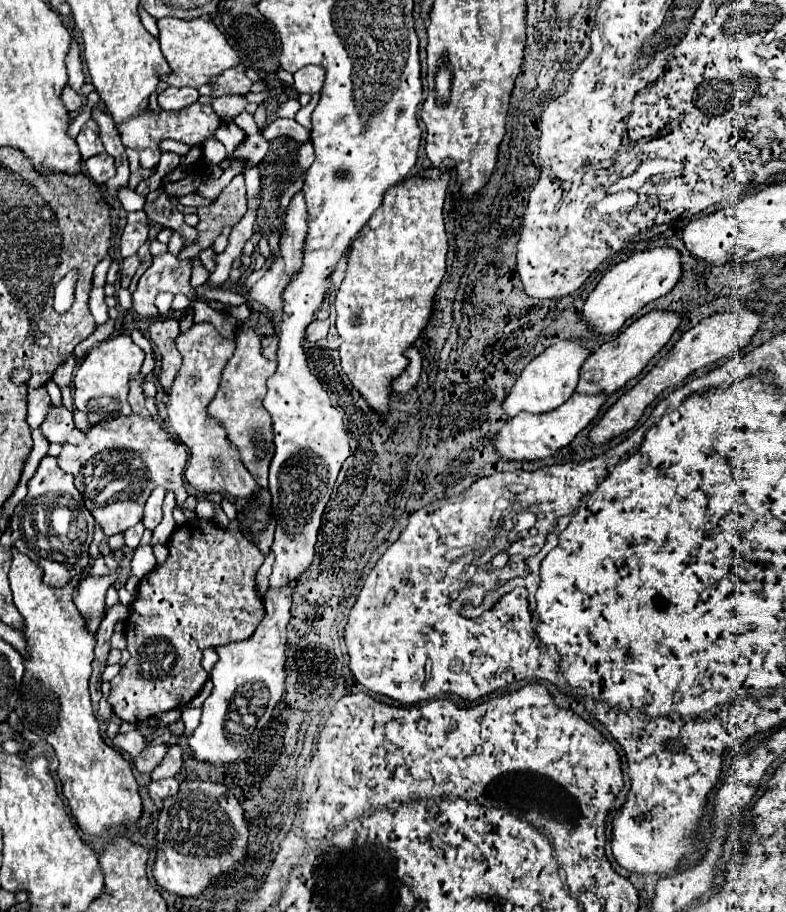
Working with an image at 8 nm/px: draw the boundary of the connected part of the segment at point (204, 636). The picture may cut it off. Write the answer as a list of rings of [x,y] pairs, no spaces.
[[[193,518],[193,522],[175,528],[167,548],[169,558],[139,580],[137,598],[129,606],[131,612],[125,620],[125,638],[131,658],[111,680],[111,694],[107,698],[113,712],[125,722],[137,724],[159,712],[187,706],[207,682],[207,672],[201,666],[203,650],[249,638],[265,616],[263,600],[255,588],[255,574],[263,564],[263,554],[241,534],[237,522],[229,522],[227,528],[221,528],[213,520]]]

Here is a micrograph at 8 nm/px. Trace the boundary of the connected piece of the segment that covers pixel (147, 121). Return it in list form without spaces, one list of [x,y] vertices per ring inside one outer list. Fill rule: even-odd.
[[[191,104],[185,110],[177,110],[177,112],[163,112],[163,110],[153,112],[153,110],[149,110],[149,114],[139,114],[137,118],[131,118],[129,122],[121,122],[121,126],[115,126],[115,128],[121,136],[121,144],[125,148],[137,150],[141,166],[153,168],[159,163],[159,143],[165,138],[181,140],[187,146],[199,146],[201,148],[203,142],[207,138],[211,138],[219,126],[221,126],[221,118],[211,108],[211,104]]]

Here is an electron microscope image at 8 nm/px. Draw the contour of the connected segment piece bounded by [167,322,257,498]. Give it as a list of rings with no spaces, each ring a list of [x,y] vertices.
[[[195,322],[187,332],[179,332],[175,344],[183,356],[183,364],[171,386],[167,416],[171,430],[189,450],[185,480],[197,492],[219,492],[233,498],[249,498],[255,492],[257,482],[241,464],[239,450],[229,442],[225,428],[207,412],[207,406],[217,392],[221,370],[235,350],[235,340],[221,336],[211,322]]]

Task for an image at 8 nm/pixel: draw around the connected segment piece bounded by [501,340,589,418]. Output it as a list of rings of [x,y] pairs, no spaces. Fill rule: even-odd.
[[[563,340],[563,342],[549,346],[543,354],[539,354],[537,358],[533,358],[525,366],[525,370],[521,372],[521,376],[513,384],[509,396],[501,404],[503,414],[507,418],[513,418],[519,412],[543,414],[543,412],[551,412],[551,410],[559,408],[575,392],[579,370],[581,370],[587,356],[589,356],[589,350],[585,350],[575,340]]]

